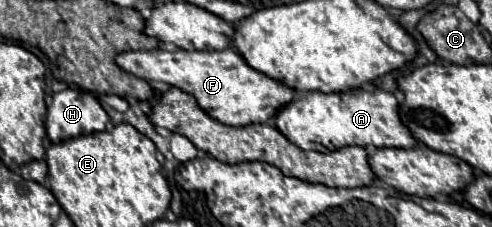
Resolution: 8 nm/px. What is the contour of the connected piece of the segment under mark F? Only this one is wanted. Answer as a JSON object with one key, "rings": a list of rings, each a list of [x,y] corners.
{"rings":[[[229,46],[225,50],[127,50],[117,54],[117,66],[141,80],[159,80],[191,94],[199,108],[205,110],[213,120],[229,126],[265,124],[273,120],[273,114],[293,98],[293,90],[281,82],[249,68],[245,60]]]}

